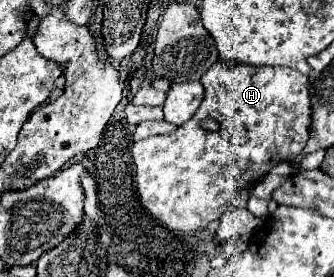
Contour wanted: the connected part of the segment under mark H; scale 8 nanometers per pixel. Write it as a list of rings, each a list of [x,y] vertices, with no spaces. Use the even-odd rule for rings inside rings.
[[[216,62],[208,68],[208,72],[204,72],[200,82],[204,84],[206,94],[200,108],[188,122],[170,134],[150,136],[134,142],[130,147],[136,166],[136,190],[142,206],[152,214],[152,218],[178,232],[196,232],[206,228],[212,220],[218,220],[230,208],[230,198],[236,192],[266,176],[280,162],[294,162],[294,158],[302,154],[308,140],[310,96],[308,78],[304,74],[284,66]],[[204,118],[214,118],[220,124],[220,130],[202,130],[200,122]]]

